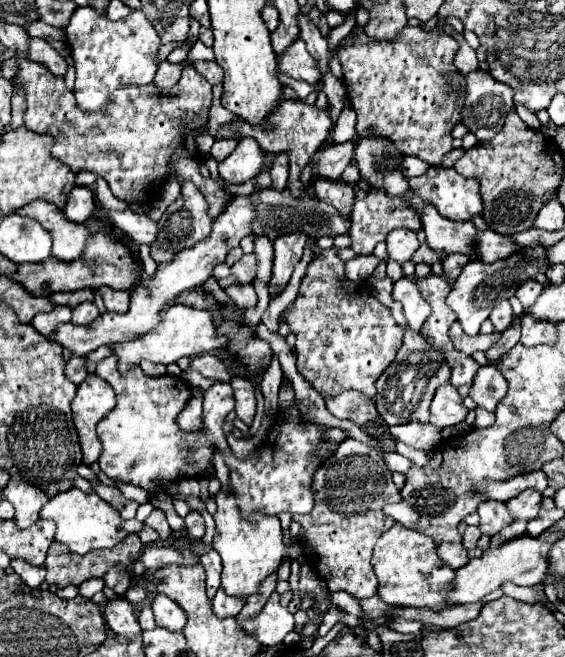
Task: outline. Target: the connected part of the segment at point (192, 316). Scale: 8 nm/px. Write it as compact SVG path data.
M170 306L162 310L162 318L158 322L156 328L152 328L150 332L146 332L144 336L136 338L136 340L128 340L128 342L120 342L120 344L112 344L112 354L118 356L118 372L128 372L132 366L138 366L140 360L150 360L154 364L172 364L178 362L182 356L198 356L204 352L212 352L212 350L220 350L226 346L228 340L224 340L224 336L220 336L216 332L216 326L212 324L212 316L210 312L204 310L196 310L190 306Z

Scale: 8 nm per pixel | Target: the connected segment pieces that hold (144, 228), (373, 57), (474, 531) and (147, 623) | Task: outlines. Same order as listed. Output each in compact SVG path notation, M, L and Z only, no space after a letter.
M130 210L126 212L110 212L110 222L120 228L124 234L128 234L138 244L154 244L158 236L158 226L154 220L150 220L146 214L134 214Z
M356 26L338 46L338 58L344 70L344 86L354 112L358 114L358 136L388 138L394 146L408 156L416 156L430 166L440 164L440 160L452 150L452 126L462 120L464 108L464 86L466 78L454 68L454 56L458 52L458 42L434 28L430 32L422 28L404 26L400 34L392 40L374 40L362 26Z
M468 526L466 528L466 532L464 532L464 536L462 536L462 546L464 548L476 548L476 542L478 542L478 538L480 538L482 534L480 534L480 530L476 528L476 526Z
M148 600L142 604L142 610L140 610L140 614L138 614L138 622L140 622L142 630L152 630L152 628L156 628L156 622L154 622L154 616L152 616L152 608L150 608L150 602L148 602Z

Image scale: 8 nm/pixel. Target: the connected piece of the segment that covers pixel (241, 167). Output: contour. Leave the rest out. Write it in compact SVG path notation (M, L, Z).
M242 138L234 152L220 162L220 178L230 184L242 184L260 174L264 152L252 138Z

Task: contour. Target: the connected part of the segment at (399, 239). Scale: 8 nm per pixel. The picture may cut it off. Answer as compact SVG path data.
M406 228L392 230L388 234L388 238L386 238L386 244L388 244L388 256L392 260L396 260L398 264L408 262L414 256L414 252L418 250L418 246L420 246L416 234L412 234Z

